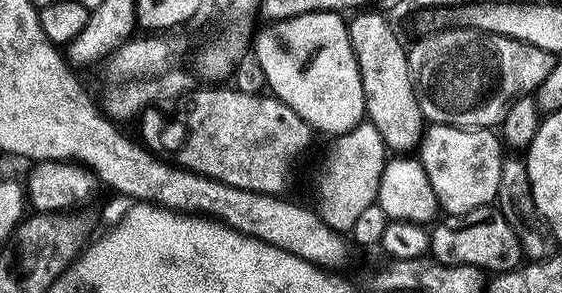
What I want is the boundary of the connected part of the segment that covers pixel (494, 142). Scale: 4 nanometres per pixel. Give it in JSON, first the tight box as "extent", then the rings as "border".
{"extent":[420,124,504,218],"border":[[[434,124],[425,129],[420,145],[420,156],[426,165],[426,173],[434,181],[434,195],[439,209],[458,218],[465,217],[476,207],[493,205],[500,196],[500,170],[504,159],[502,144],[490,128],[457,128],[454,124]]]}

